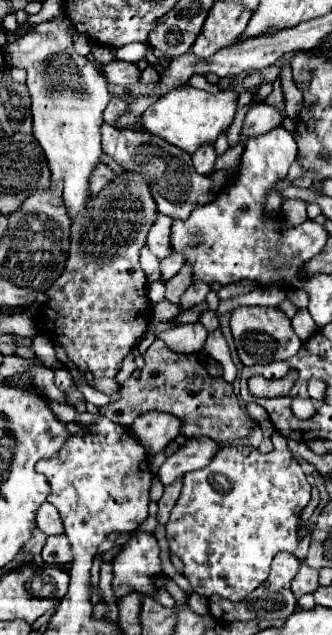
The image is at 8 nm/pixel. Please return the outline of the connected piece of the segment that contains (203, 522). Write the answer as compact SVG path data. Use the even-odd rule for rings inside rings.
M274 432L272 444L274 450L268 454L262 454L252 446L222 446L208 466L188 472L182 478L184 486L180 498L166 524L166 540L170 552L184 562L184 576L200 596L220 594L234 602L244 600L268 578L272 558L282 550L294 552L298 546L296 526L302 508L310 502L310 484L300 462L288 450L286 438Z

